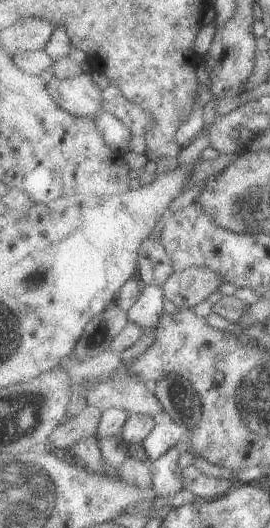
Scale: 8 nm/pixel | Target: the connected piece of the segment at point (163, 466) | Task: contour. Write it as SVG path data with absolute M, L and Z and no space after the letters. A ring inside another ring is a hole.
M179 442L167 454L164 454L161 458L150 464L159 497L175 496L177 492L185 489L183 480L185 468L179 465L179 458L181 458L186 446L186 443ZM179 445L180 449L178 449Z

